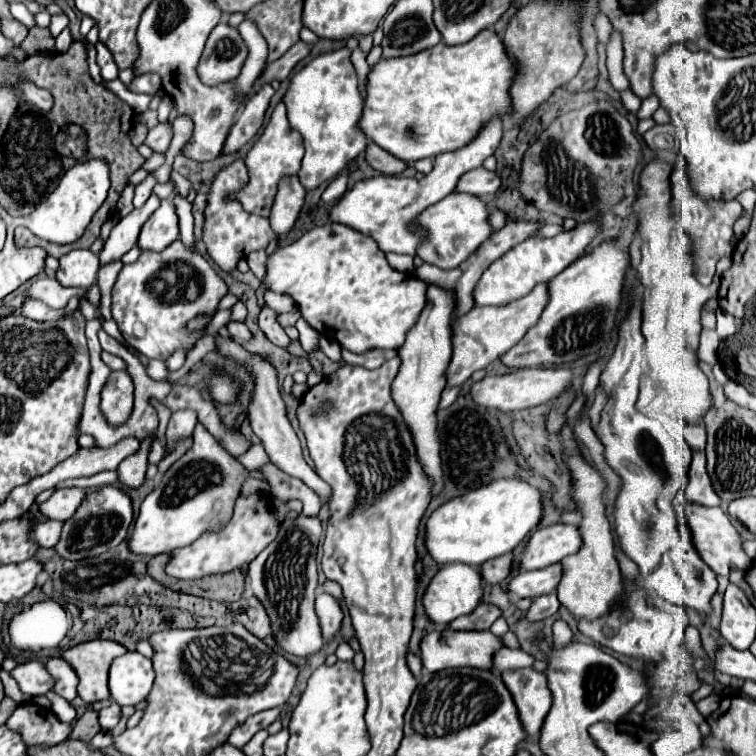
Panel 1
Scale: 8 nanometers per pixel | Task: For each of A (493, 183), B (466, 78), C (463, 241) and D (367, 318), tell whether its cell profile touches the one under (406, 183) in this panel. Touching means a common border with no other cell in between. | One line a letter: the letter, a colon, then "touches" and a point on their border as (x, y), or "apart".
A: touches (462, 174)
B: touches (472, 138)
C: touches (422, 212)
D: touches (360, 232)

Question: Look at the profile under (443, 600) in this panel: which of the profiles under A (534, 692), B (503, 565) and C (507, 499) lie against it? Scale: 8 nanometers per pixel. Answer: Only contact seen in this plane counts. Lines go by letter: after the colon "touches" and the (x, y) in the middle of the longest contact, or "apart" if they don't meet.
A: apart
B: touches (479, 575)
C: touches (460, 562)

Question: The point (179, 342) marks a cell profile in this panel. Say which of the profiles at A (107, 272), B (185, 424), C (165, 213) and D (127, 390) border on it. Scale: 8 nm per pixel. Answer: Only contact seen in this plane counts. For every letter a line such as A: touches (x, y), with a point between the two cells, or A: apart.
A: touches (111, 291)
B: apart
C: touches (160, 250)
D: apart

